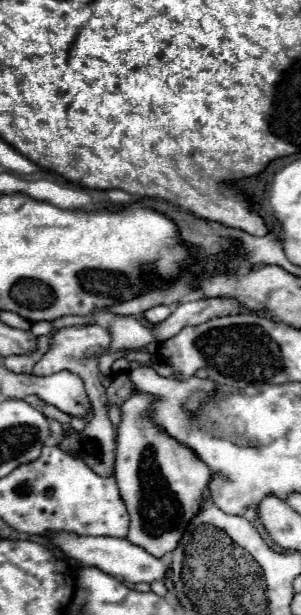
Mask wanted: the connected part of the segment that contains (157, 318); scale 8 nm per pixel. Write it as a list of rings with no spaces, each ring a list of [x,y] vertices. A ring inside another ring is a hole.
[[[154,306],[150,310],[144,312],[144,318],[148,318],[152,324],[160,324],[170,316],[170,308],[168,306]]]

